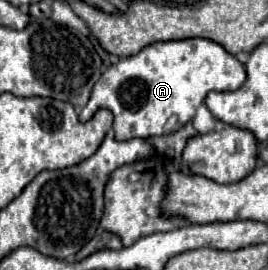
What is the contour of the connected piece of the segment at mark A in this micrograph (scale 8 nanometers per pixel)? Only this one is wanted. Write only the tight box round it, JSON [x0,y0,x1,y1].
[79,39,245,139]

